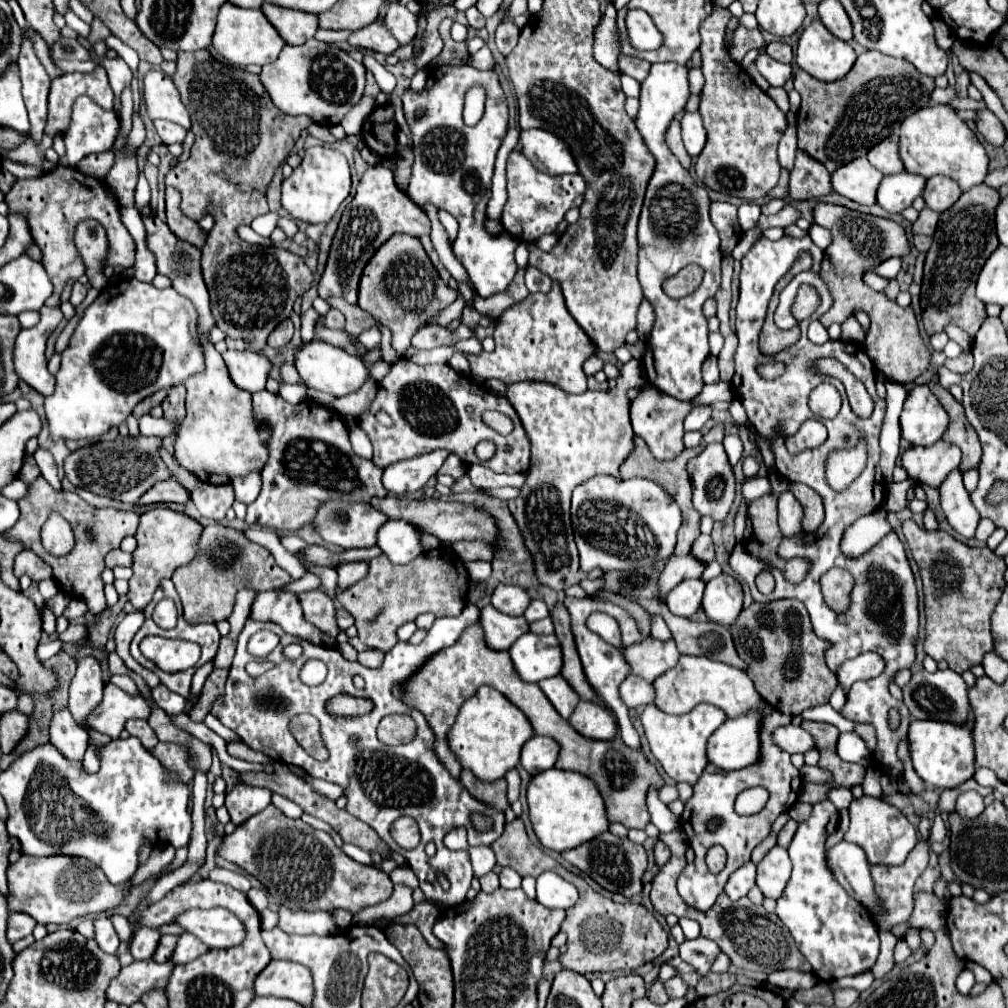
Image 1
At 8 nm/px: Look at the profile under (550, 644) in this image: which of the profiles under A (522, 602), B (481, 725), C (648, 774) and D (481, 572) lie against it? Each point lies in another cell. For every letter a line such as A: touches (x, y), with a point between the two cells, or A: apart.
A: apart
B: apart
C: touches (517, 671)
D: apart

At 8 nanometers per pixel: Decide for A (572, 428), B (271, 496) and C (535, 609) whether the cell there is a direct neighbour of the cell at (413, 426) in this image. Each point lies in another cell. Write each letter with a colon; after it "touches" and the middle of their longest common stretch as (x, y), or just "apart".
A: touches (523, 428)
B: touches (376, 464)
C: apart

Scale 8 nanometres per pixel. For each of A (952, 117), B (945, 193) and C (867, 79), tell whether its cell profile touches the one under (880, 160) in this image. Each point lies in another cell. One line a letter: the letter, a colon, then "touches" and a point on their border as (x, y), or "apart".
A: touches (899, 153)
B: apart
C: touches (880, 142)

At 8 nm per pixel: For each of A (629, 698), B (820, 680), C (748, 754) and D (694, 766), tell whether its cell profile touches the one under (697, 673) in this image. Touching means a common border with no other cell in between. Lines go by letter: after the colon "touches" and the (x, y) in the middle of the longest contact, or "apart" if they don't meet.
A: touches (654, 692)
B: touches (757, 691)
C: touches (747, 711)
D: touches (691, 709)

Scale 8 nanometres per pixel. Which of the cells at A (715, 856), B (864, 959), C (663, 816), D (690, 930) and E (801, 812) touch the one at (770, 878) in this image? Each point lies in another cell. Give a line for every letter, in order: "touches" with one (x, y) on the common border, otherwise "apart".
A: apart
B: touches (790, 873)
C: apart
D: apart
E: apart

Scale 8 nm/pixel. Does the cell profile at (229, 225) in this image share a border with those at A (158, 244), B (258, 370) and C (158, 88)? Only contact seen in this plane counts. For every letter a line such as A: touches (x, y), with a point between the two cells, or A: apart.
A: touches (207, 288)
B: touches (255, 350)
C: touches (181, 101)

